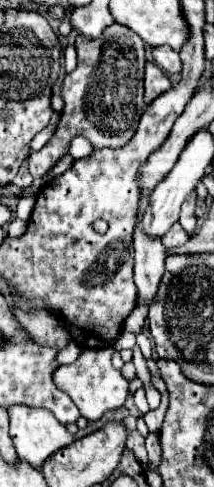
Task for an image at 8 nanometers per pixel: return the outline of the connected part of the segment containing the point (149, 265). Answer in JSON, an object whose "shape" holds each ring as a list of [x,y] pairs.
{"shape":[[[139,219],[135,227],[135,285],[139,289],[139,303],[151,303],[161,275],[165,271],[165,257],[167,249],[163,247],[159,237],[151,237],[143,231],[143,223]]]}

